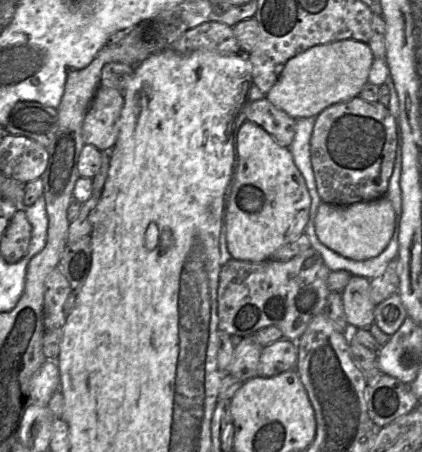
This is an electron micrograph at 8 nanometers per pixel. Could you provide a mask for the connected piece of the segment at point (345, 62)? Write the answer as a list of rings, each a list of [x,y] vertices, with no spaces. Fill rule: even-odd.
[[[343,39],[313,46],[289,59],[266,98],[294,119],[317,116],[325,108],[359,96],[368,76],[374,55],[369,45]]]

